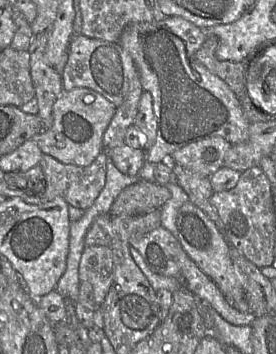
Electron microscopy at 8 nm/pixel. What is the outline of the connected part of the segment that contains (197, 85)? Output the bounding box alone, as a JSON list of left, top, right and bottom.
[118,16,250,164]

